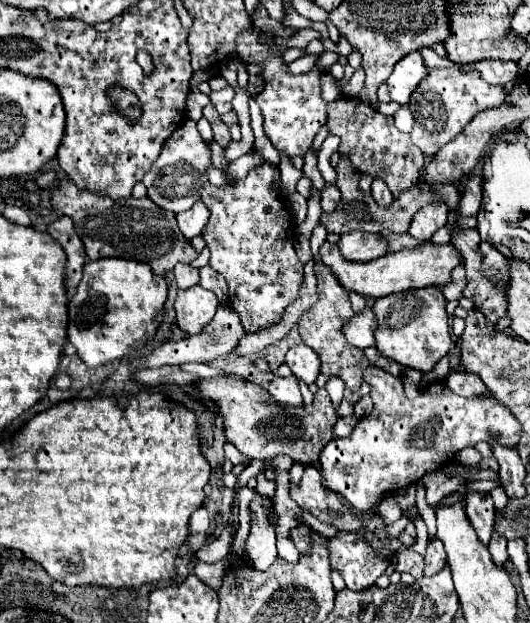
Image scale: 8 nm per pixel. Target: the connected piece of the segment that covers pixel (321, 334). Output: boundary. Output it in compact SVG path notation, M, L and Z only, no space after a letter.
M317 261L314 266L315 275L317 278L317 303L299 319L297 327L299 327L299 335L303 339L305 345L309 345L321 359L321 375L319 379L315 381L317 387L325 387L327 379L329 377L339 377L345 381L347 389L351 391L359 391L361 383L363 383L363 371L365 367L369 365L369 361L365 359L363 351L349 345L345 335L343 335L343 325L347 319L351 319L355 313L351 309L351 301L349 301L349 295L347 291L339 285L339 281L335 279L335 276L329 267L325 267L321 261Z

